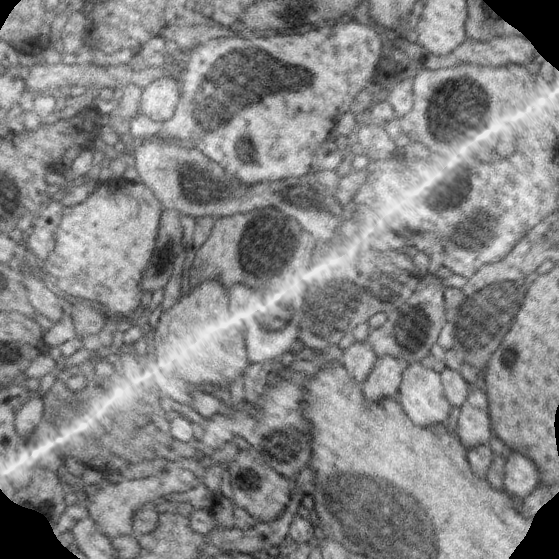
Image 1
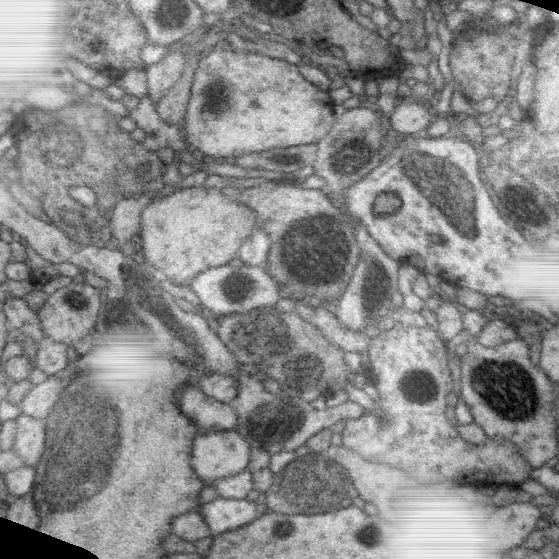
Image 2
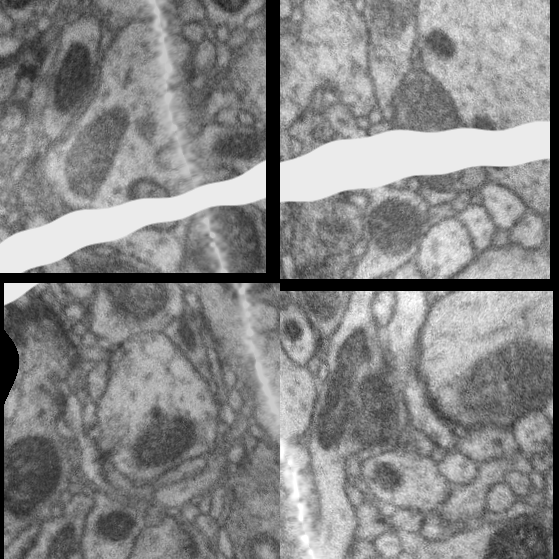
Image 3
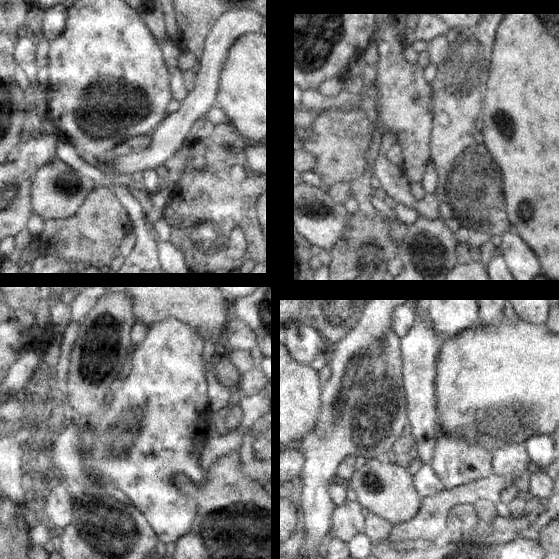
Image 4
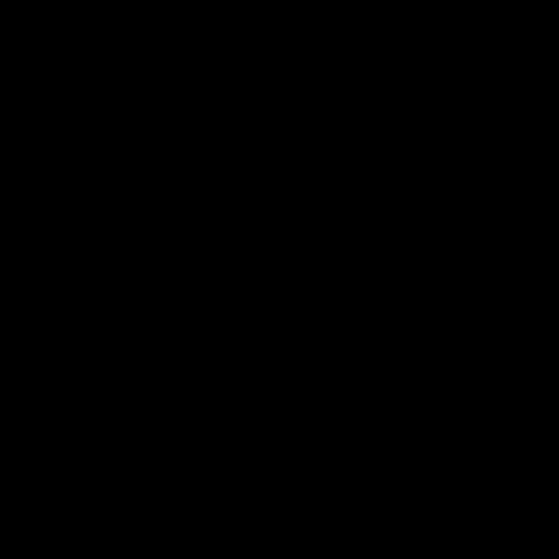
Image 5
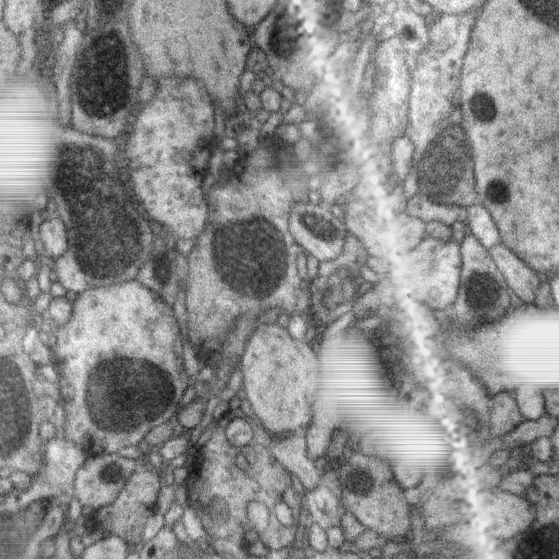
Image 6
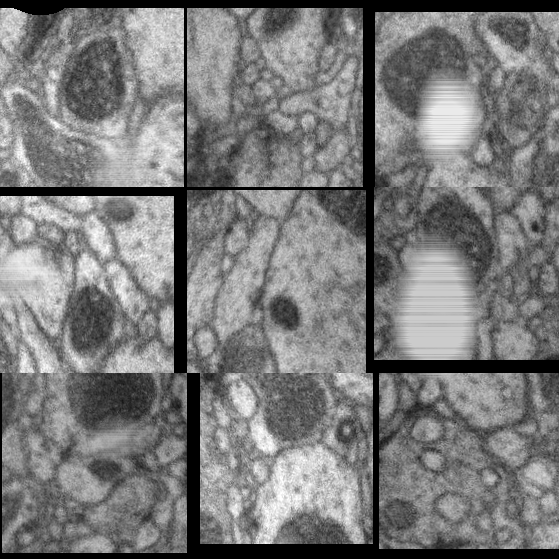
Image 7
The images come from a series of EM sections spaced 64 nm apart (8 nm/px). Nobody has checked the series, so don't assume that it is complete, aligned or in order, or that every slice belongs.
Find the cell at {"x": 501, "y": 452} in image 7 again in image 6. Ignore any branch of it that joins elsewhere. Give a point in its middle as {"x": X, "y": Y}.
{"x": 292, "y": 453}

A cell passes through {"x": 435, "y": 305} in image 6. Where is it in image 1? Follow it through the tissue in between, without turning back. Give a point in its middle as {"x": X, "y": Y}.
{"x": 422, "y": 398}

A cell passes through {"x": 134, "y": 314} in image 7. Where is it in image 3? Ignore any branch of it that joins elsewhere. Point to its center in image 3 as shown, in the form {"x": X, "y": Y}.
{"x": 529, "y": 232}

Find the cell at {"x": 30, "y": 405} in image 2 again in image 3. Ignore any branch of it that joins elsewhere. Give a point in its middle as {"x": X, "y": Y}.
{"x": 480, "y": 445}

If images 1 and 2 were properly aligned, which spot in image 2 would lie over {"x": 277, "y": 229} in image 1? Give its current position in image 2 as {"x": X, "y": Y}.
{"x": 333, "y": 253}

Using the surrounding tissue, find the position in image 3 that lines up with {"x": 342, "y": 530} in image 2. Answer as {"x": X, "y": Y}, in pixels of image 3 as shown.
{"x": 451, "y": 65}

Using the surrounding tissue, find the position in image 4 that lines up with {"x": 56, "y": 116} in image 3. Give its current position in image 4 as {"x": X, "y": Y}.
{"x": 87, "y": 386}

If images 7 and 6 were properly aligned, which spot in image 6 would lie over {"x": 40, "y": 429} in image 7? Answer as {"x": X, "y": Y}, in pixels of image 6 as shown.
{"x": 55, "y": 437}

